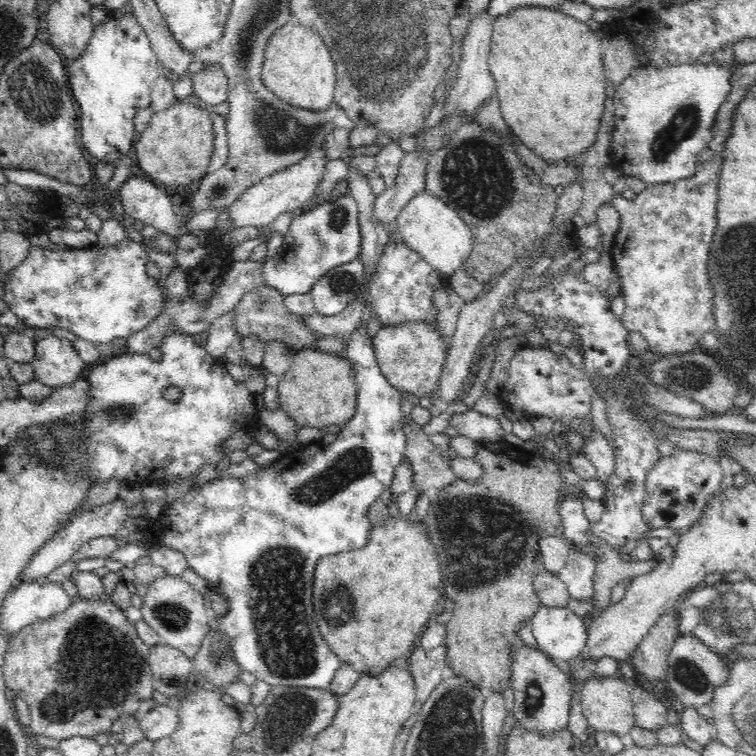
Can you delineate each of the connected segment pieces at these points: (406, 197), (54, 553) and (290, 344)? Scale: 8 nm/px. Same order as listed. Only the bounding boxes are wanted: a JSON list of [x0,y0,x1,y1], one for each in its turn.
[[374,150,428,223],[22,499,131,580],[234,285,320,352]]

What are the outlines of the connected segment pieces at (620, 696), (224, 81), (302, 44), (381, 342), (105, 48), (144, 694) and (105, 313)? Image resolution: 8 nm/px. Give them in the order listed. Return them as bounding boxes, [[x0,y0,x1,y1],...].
[[580,672,635,738],[189,63,228,104],[262,23,337,111],[372,321,451,397],[67,10,161,165],[3,597,155,741],[3,238,165,344]]

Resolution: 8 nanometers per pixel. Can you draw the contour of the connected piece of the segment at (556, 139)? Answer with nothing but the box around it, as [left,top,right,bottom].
[489,7,606,163]

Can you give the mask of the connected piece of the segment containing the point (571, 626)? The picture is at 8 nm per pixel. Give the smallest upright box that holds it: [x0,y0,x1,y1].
[531,605,588,660]

